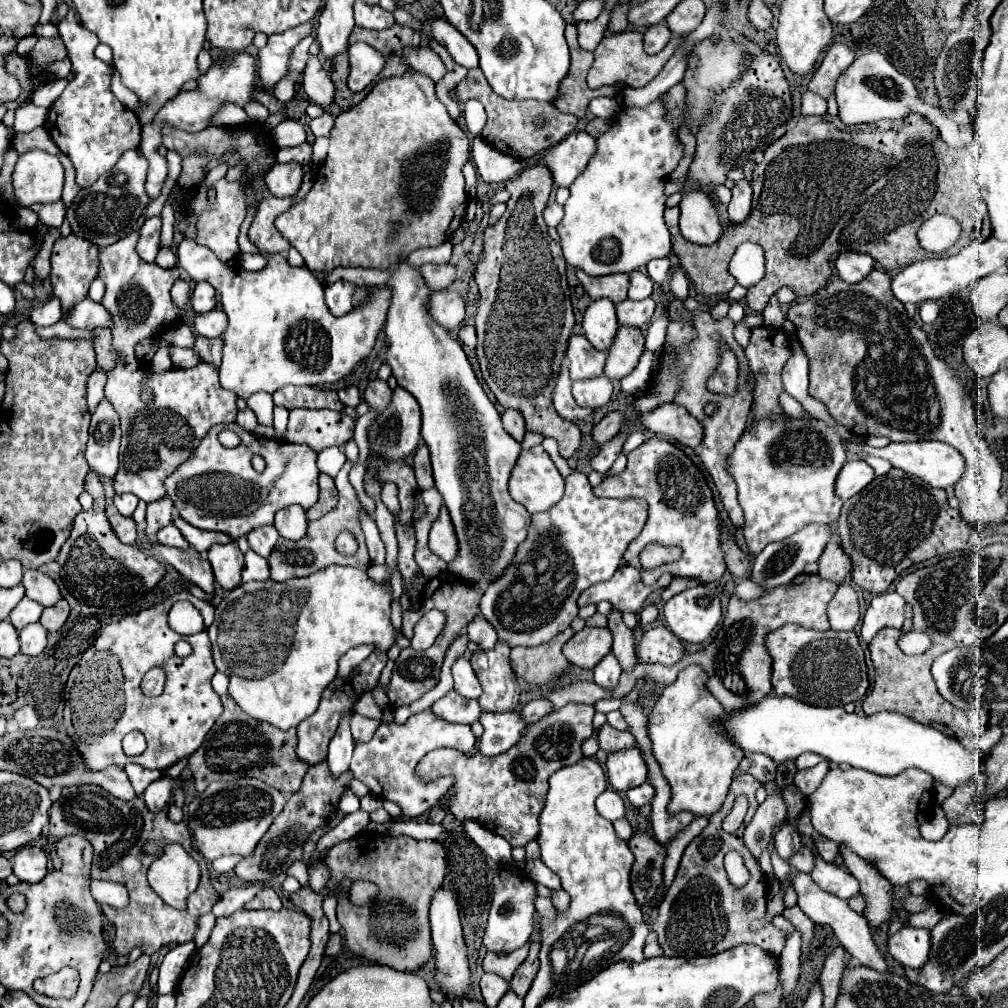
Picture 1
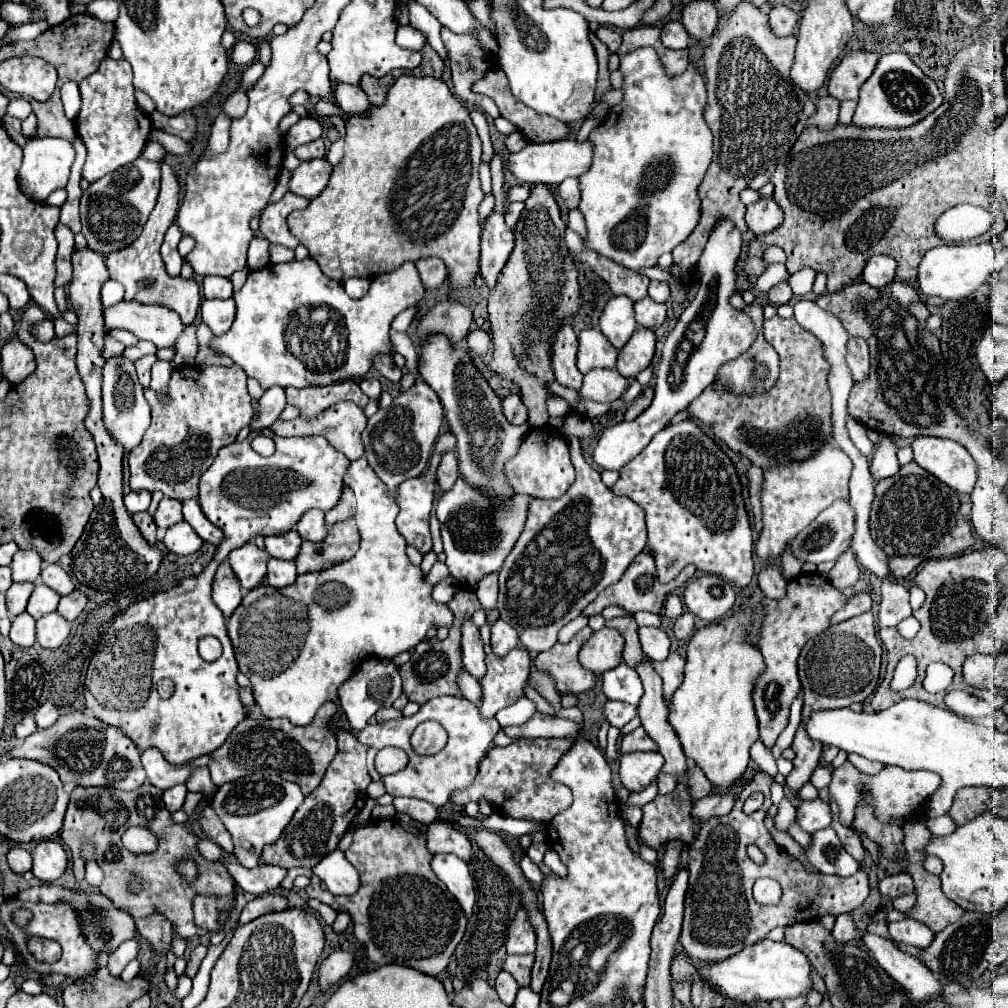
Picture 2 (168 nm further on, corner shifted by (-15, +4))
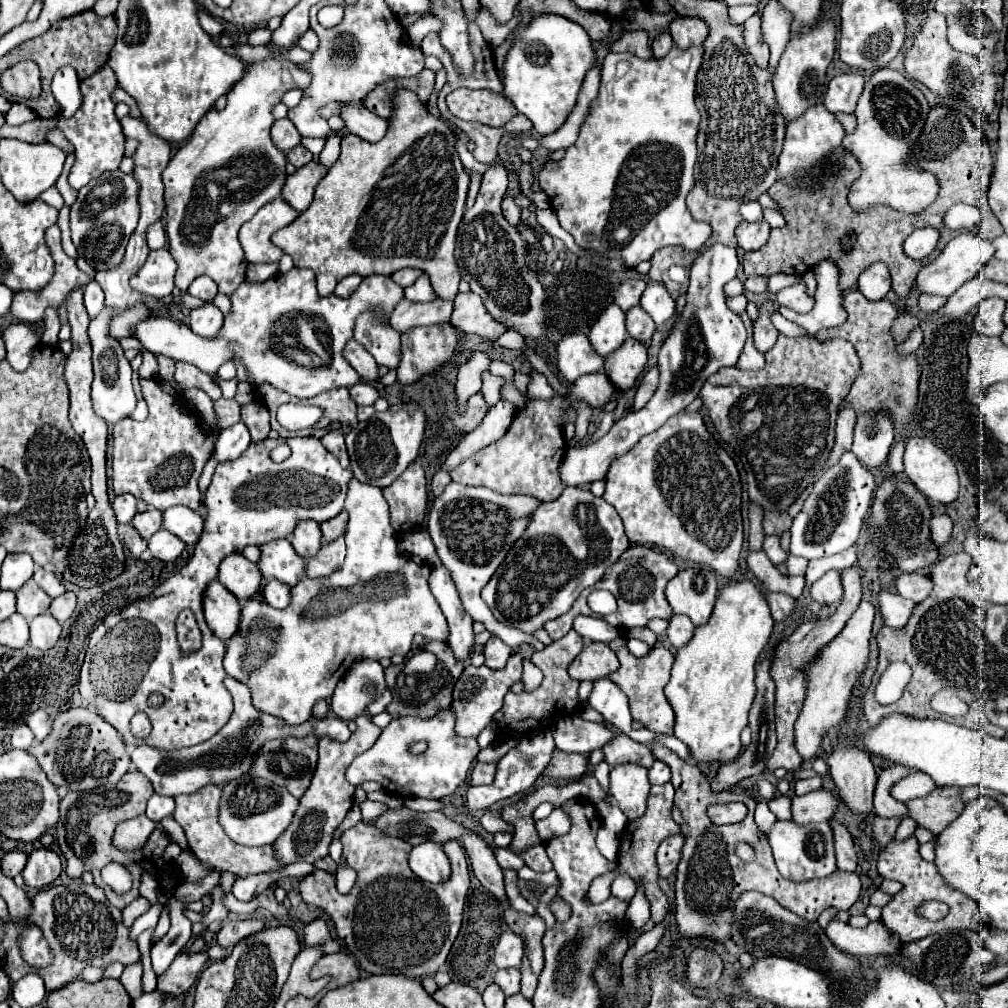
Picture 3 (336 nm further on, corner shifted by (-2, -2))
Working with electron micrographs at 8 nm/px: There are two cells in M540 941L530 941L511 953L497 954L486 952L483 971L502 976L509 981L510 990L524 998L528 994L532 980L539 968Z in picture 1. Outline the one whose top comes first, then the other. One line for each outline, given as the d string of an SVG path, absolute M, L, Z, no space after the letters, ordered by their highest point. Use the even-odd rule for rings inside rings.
M529 940L529 953L526 956L519 968L516 969L514 976L512 976L510 990L516 993L516 996L524 998L528 994L531 987L532 980L536 977L539 968L539 950L541 949L540 941Z
M529 943L519 947L516 951L511 951L511 953L497 954L486 952L486 956L483 959L483 971L502 976L502 978L510 982L516 969L526 960L528 953Z

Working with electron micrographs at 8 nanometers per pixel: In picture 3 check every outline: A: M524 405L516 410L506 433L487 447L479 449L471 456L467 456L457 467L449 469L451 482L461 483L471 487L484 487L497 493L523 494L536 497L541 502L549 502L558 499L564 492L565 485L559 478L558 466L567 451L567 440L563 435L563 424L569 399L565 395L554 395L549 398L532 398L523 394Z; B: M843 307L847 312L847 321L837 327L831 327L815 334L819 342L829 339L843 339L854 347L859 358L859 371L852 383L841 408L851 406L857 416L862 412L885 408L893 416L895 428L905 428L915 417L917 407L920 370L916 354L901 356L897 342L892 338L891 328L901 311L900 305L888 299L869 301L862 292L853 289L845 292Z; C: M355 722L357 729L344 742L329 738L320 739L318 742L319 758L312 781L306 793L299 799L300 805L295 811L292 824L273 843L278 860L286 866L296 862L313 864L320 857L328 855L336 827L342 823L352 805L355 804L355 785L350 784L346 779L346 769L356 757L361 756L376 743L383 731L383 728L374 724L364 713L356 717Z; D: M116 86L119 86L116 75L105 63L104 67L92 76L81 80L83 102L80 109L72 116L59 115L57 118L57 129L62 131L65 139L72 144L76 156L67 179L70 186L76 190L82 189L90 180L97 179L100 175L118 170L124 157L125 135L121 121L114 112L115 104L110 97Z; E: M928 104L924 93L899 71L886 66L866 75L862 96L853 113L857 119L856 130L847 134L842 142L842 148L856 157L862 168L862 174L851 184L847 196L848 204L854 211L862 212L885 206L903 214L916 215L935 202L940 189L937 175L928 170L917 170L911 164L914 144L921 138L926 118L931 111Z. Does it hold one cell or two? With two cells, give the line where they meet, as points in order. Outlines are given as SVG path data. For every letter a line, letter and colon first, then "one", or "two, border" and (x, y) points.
A: one
B: one
C: one
D: one
E: one

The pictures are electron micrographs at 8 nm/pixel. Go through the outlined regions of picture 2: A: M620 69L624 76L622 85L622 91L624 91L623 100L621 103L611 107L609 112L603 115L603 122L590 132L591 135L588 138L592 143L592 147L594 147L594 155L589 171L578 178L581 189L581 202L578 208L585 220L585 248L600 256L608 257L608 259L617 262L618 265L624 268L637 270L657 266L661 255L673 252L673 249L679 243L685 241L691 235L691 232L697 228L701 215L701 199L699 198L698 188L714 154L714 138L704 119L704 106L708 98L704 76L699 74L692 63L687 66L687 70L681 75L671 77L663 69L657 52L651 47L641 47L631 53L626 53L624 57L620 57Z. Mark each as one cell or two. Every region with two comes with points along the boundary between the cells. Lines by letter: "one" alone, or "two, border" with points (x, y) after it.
A: one

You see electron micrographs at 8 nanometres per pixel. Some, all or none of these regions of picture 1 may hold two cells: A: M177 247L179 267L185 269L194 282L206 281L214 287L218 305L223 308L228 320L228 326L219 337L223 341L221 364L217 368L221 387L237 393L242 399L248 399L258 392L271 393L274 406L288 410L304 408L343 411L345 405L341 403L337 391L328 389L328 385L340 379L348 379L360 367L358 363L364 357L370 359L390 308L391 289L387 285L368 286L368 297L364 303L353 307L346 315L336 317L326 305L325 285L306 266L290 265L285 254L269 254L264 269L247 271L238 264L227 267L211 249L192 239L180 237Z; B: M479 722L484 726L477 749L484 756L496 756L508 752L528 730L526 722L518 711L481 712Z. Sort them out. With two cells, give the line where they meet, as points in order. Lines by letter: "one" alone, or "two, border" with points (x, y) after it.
A: two, border (327, 388), (285, 384), (273, 394)
B: one

